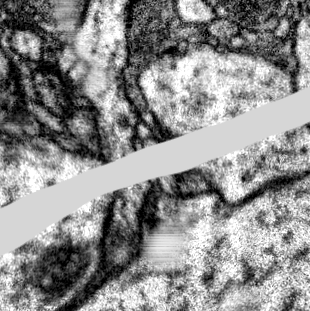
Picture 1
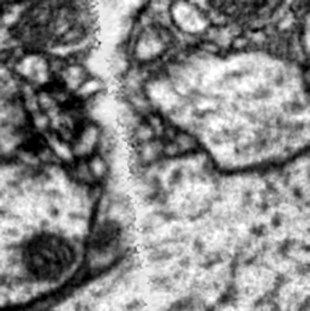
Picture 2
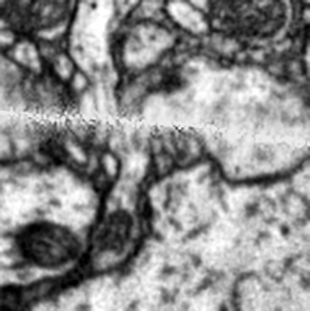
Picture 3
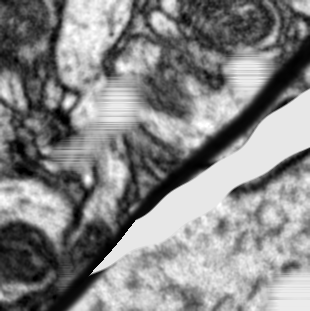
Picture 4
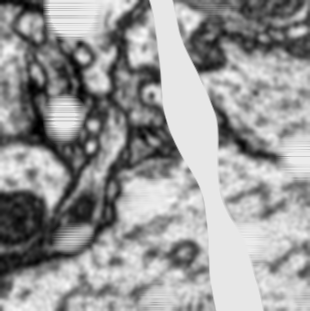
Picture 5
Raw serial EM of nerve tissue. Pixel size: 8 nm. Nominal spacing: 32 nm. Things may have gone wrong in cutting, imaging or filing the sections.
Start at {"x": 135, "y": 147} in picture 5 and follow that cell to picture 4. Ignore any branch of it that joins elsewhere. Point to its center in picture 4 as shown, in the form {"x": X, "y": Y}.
{"x": 148, "y": 183}

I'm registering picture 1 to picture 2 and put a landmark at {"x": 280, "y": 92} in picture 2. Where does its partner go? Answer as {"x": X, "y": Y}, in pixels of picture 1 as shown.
{"x": 273, "y": 93}

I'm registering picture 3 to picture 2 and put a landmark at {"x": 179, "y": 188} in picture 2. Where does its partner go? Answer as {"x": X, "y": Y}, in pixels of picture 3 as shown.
{"x": 186, "y": 199}

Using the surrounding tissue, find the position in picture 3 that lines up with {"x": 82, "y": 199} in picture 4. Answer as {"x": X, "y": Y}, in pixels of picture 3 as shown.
{"x": 107, "y": 192}

